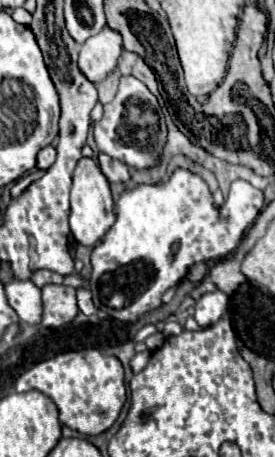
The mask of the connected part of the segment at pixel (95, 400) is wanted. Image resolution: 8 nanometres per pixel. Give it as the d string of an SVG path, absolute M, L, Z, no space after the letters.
M86 348L82 352L64 352L34 364L16 380L16 390L44 392L58 406L60 422L70 430L88 436L106 432L118 420L126 402L122 362L116 356L106 356L96 348Z

